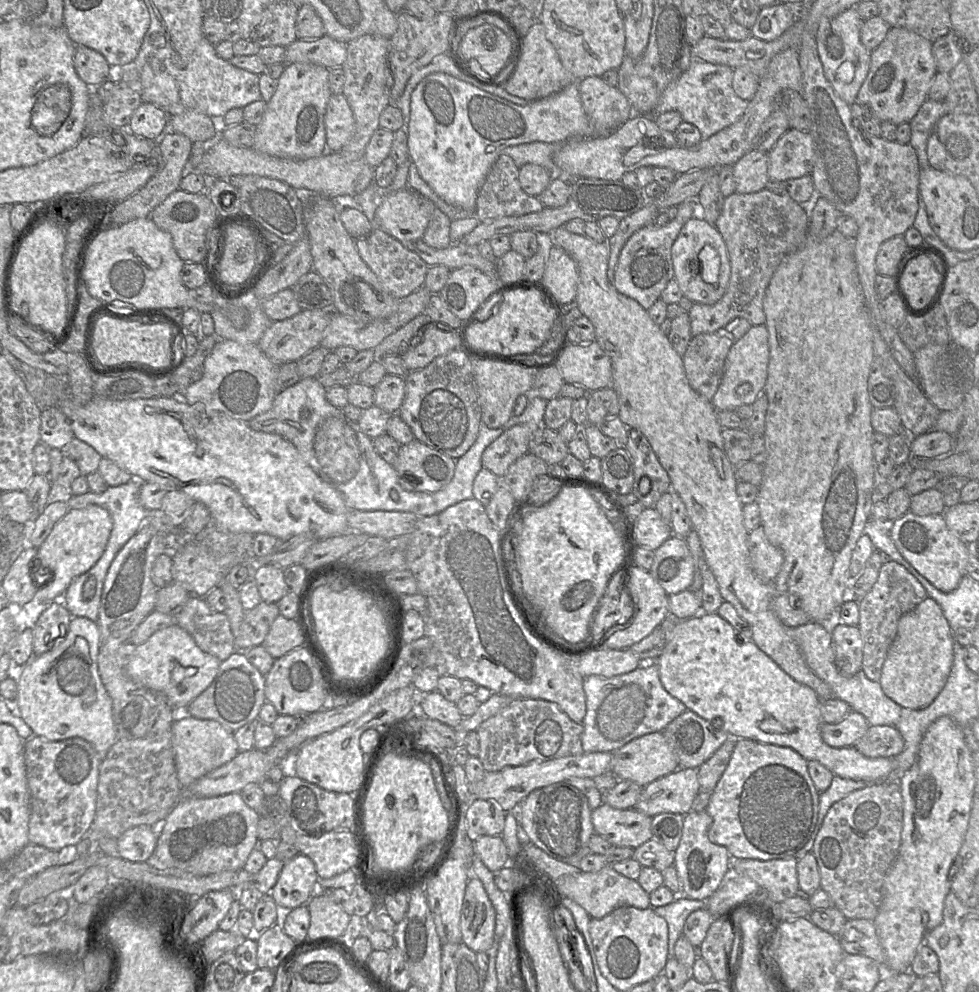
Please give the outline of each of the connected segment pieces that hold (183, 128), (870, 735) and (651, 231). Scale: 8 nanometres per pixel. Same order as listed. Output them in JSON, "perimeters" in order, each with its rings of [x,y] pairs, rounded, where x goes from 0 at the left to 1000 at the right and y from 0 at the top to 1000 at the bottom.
{"perimeters":[[[[198,111],[172,117],[171,130],[189,136],[197,144],[208,143],[221,135],[217,119]]],[[[889,732],[873,754],[888,764],[914,763],[923,753],[923,746],[914,732]]],[[[702,200],[692,208],[691,218],[679,228],[661,227],[646,236],[632,256],[627,276],[627,288],[631,294],[650,302],[659,313],[674,300],[681,285],[688,280],[685,249],[698,227],[711,218],[712,211],[712,201]]]]}

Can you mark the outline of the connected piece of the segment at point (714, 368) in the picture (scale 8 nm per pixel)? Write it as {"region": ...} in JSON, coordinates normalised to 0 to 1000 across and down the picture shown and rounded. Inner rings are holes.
{"region":[[[751,321],[731,335],[707,339],[697,362],[702,383],[710,395],[723,404],[727,403],[735,386],[746,350],[767,330],[767,326],[762,322]]]}

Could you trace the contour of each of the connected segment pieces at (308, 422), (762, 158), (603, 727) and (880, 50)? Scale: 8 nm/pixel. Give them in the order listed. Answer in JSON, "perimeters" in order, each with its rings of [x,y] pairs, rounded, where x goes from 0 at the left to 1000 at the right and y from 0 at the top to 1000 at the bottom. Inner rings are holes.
{"perimeters":[[[[322,380],[307,382],[303,387],[283,397],[277,412],[254,424],[254,430],[261,434],[286,439],[297,446],[320,475],[331,486],[349,498],[356,514],[419,516],[427,521],[450,517],[460,510],[483,502],[483,487],[488,476],[493,472],[492,458],[494,454],[515,434],[526,428],[555,428],[560,405],[552,400],[541,401],[532,418],[523,419],[513,430],[508,432],[501,432],[491,425],[487,443],[479,454],[465,465],[464,479],[457,489],[445,496],[419,496],[409,490],[406,476],[400,469],[384,457],[380,443],[368,433],[366,426],[355,422],[348,412],[341,410],[334,404],[333,393]]],[[[768,150],[749,166],[752,194],[764,196],[782,190],[784,177],[784,153]]],[[[654,664],[650,674],[623,683],[596,682],[596,695],[599,720],[592,745],[598,759],[626,758],[649,744],[674,738],[701,716],[701,712],[677,693],[671,664]]],[[[910,27],[903,40],[890,52],[889,70],[874,102],[887,107],[900,123],[908,122],[915,127],[930,124],[948,99],[957,74],[952,44],[931,30]]]]}

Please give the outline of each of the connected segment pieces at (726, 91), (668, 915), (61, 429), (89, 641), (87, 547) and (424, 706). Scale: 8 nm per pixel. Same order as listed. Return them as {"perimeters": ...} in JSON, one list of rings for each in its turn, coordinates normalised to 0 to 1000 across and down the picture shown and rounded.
{"perimeters":[[[[711,57],[704,69],[675,95],[666,117],[685,111],[693,112],[699,123],[710,126],[717,141],[754,122],[765,102],[756,99],[749,90],[750,70],[727,65]]],[[[692,902],[691,906],[682,912],[668,915],[669,920],[677,924],[682,932],[682,967],[688,965],[688,955],[698,941],[702,924],[718,915],[721,915],[721,908],[707,907],[698,902]]],[[[57,410],[43,413],[41,445],[50,452],[63,453],[76,442],[70,422]]],[[[74,622],[65,645],[51,656],[34,661],[25,671],[17,685],[17,704],[10,708],[14,708],[14,716],[35,741],[50,747],[82,743],[90,747],[102,761],[107,761],[116,750],[120,741],[114,722],[114,707],[101,681],[101,655],[102,637],[99,629],[87,622]]],[[[99,509],[73,513],[54,531],[53,535],[38,553],[38,569],[31,570],[31,579],[38,597],[33,605],[51,609],[60,606],[73,586],[93,574],[104,560],[115,532],[111,516]]],[[[446,696],[428,700],[427,718],[462,734],[466,733],[473,724],[466,709],[457,706]]]]}

